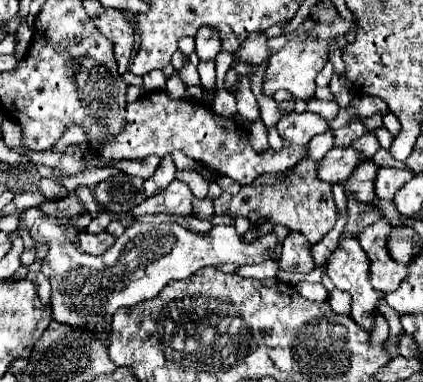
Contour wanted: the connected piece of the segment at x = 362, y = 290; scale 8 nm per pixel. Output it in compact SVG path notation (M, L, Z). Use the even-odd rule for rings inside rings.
M343 235L339 239L339 245L335 247L335 251L331 253L331 257L327 259L327 275L331 277L333 285L339 289L339 291L347 291L351 293L353 297L353 303L351 303L351 317L357 325L361 325L363 329L371 329L373 327L373 319L371 319L371 313L377 309L377 301L379 297L383 297L381 291L375 291L371 285L369 285L369 257L365 255L363 247L359 245L357 237L353 235Z

